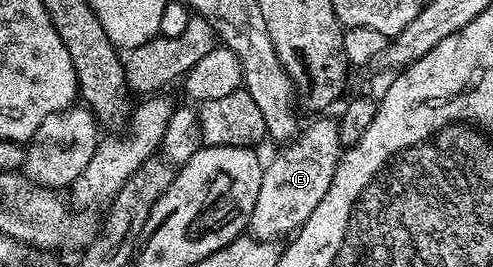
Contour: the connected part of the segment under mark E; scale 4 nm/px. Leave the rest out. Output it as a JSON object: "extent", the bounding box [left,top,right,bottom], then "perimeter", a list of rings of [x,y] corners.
{"extent":[249,116,342,241],"perimeter":[[[322,116],[322,118],[314,123],[312,123],[307,129],[303,129],[303,132],[292,142],[289,143],[285,148],[287,148],[282,154],[278,155],[270,164],[267,163],[264,166],[264,172],[262,176],[262,185],[258,190],[258,200],[254,204],[254,212],[251,213],[249,218],[249,233],[259,239],[260,241],[277,241],[280,237],[288,234],[291,235],[300,229],[309,218],[310,214],[314,212],[314,209],[321,203],[322,198],[329,191],[330,181],[333,180],[334,172],[336,171],[337,164],[340,161],[340,156],[342,153],[342,147],[340,144],[340,128],[339,121],[337,119],[324,118],[328,116]]]}

